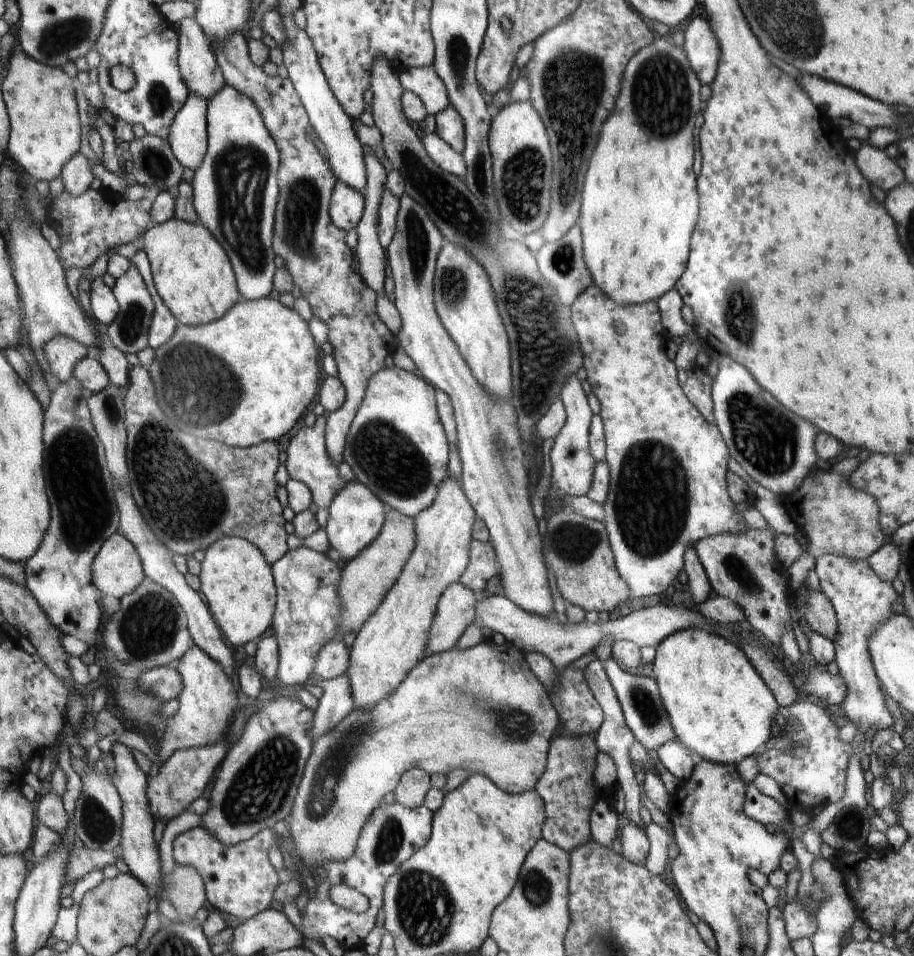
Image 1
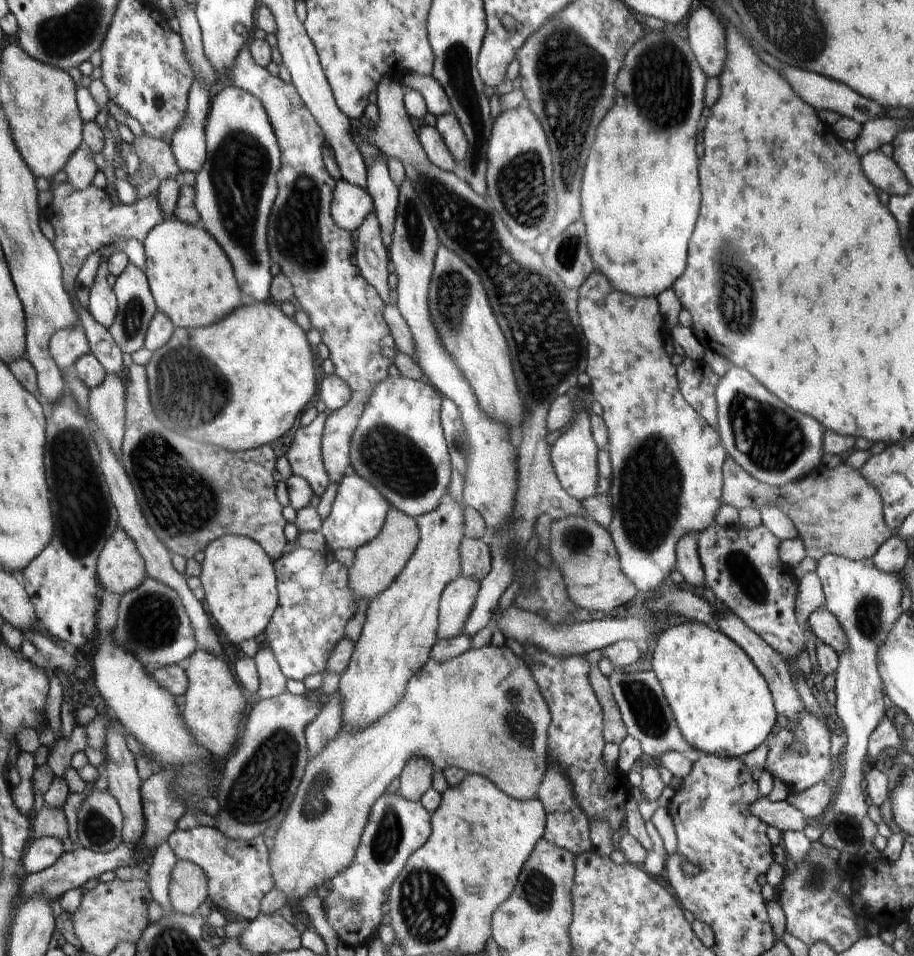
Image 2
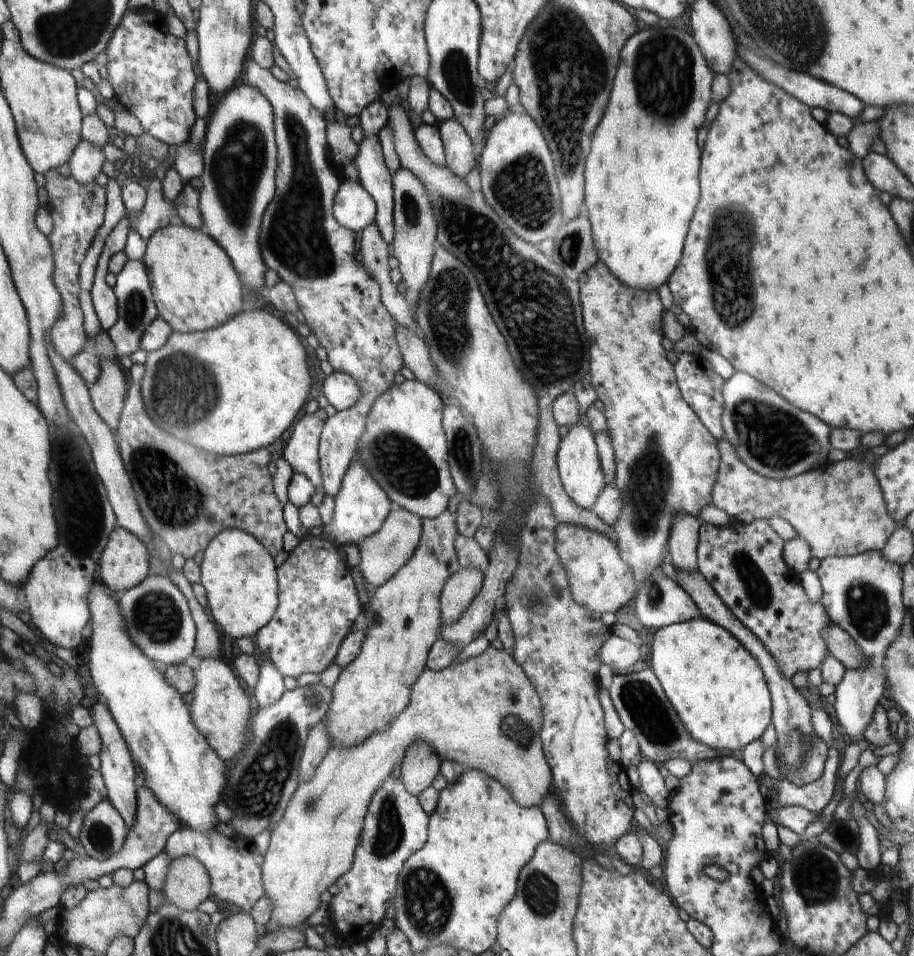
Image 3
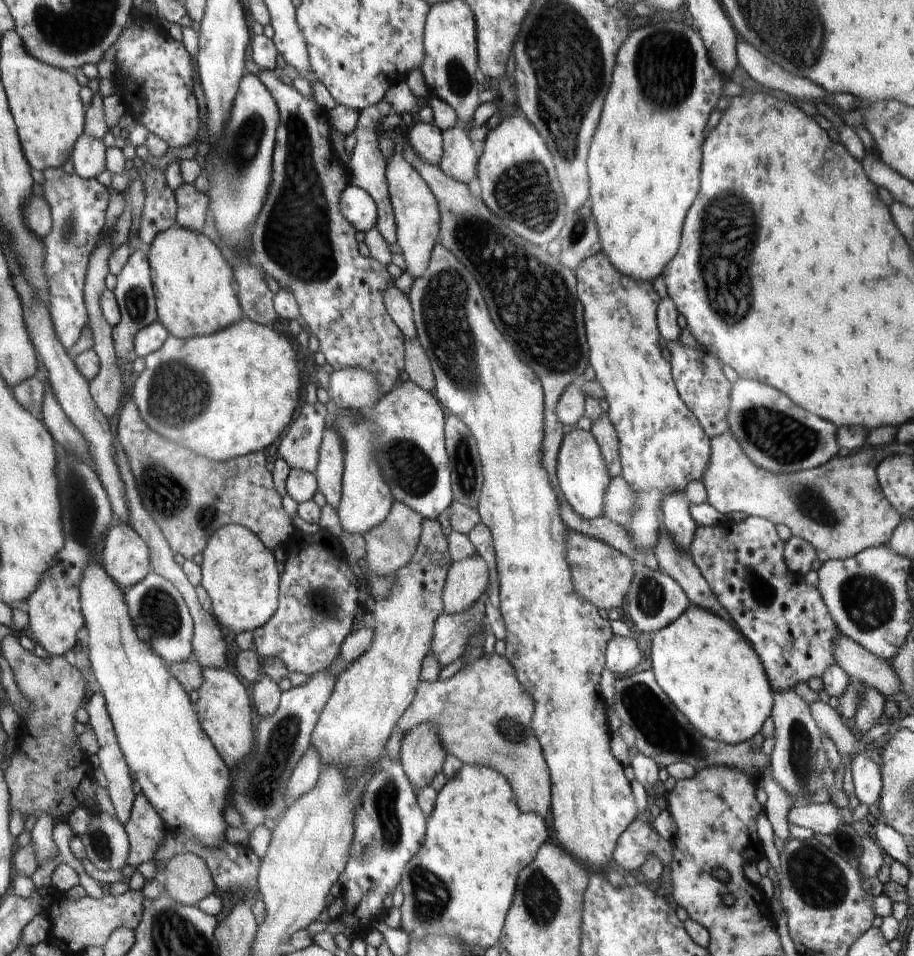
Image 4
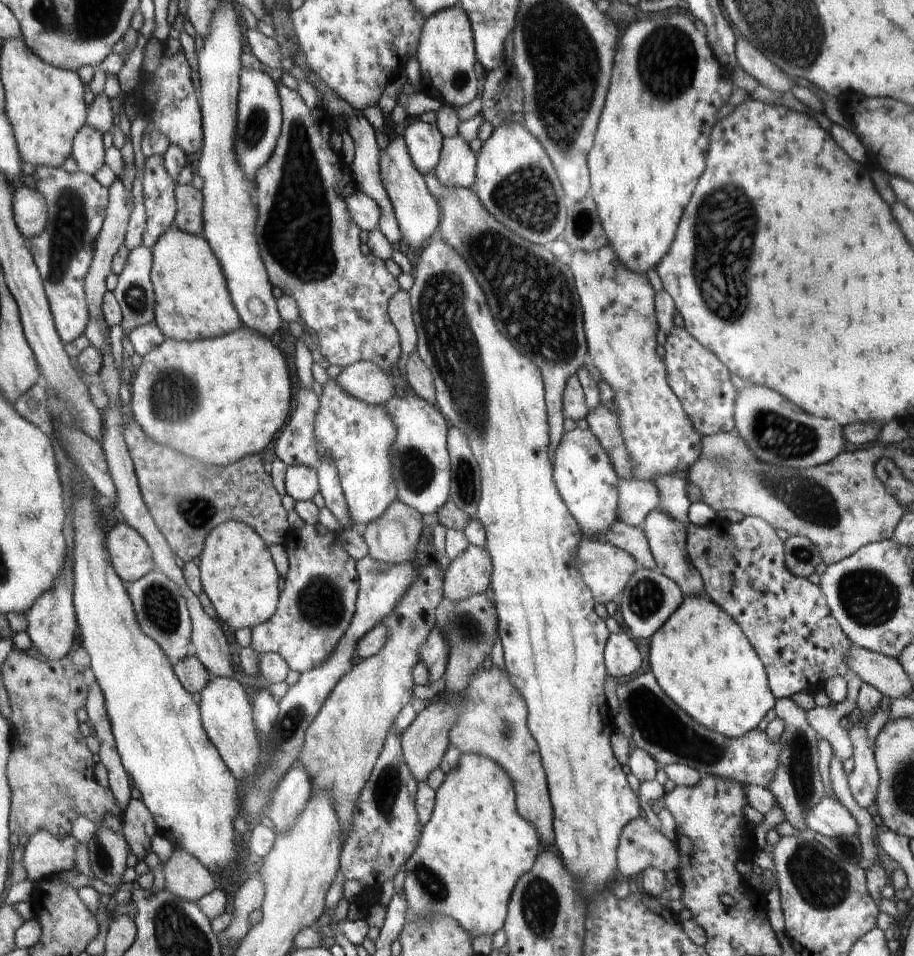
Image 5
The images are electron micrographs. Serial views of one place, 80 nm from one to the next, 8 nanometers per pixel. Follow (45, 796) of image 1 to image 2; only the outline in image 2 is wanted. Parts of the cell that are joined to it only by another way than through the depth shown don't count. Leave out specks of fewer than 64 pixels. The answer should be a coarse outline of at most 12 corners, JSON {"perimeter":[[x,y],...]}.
{"perimeter":[[44,806],[33,816],[33,838],[71,843],[62,809]]}

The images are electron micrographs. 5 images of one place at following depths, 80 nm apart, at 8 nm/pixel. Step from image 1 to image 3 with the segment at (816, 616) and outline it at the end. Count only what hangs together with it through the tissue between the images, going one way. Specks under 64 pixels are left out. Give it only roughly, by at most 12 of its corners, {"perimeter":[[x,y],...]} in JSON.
{"perimeter":[[840,626],[823,634],[831,656],[846,669],[862,669],[861,649]]}

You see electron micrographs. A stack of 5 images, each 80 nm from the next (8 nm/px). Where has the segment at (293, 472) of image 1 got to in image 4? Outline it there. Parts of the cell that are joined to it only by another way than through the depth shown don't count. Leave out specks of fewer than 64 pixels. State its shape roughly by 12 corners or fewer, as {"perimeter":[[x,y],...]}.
{"perimeter":[[304,403],[278,448],[290,469],[316,474],[327,414]]}

